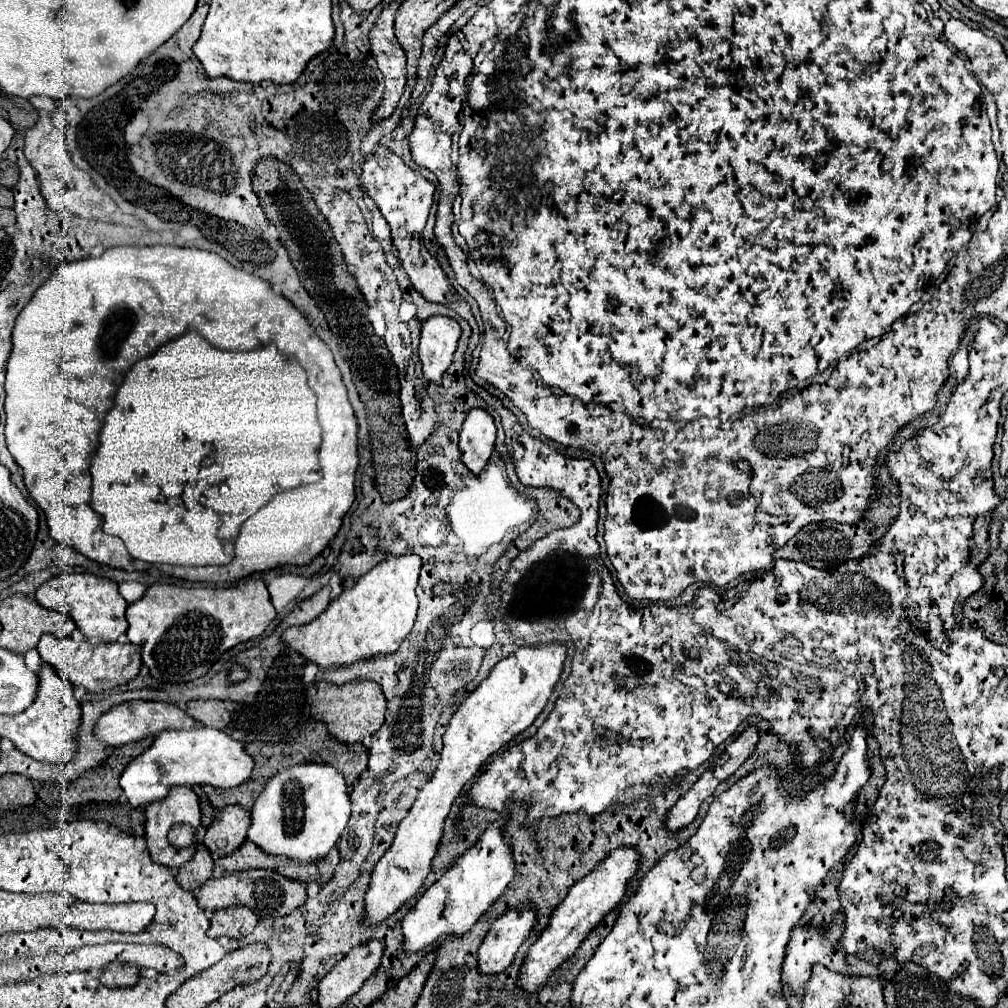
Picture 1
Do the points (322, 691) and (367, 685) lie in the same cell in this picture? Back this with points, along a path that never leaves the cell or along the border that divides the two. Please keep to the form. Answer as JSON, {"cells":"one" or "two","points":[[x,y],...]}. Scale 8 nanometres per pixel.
{"cells":"one","points":[[328,691]]}

